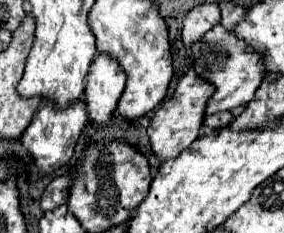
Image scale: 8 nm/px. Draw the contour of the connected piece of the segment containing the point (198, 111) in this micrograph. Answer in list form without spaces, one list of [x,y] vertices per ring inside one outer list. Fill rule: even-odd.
[[[190,67],[186,71],[186,75],[180,79],[174,95],[166,101],[162,101],[156,111],[154,111],[154,117],[150,121],[150,127],[148,127],[148,137],[150,137],[150,145],[152,145],[152,151],[158,155],[158,159],[162,161],[168,161],[168,159],[174,159],[176,155],[180,155],[194,139],[198,139],[200,135],[200,127],[202,127],[202,121],[204,121],[204,109],[206,109],[206,103],[208,99],[214,95],[216,87],[212,87],[212,83],[208,83],[206,79],[202,79],[194,67]]]

